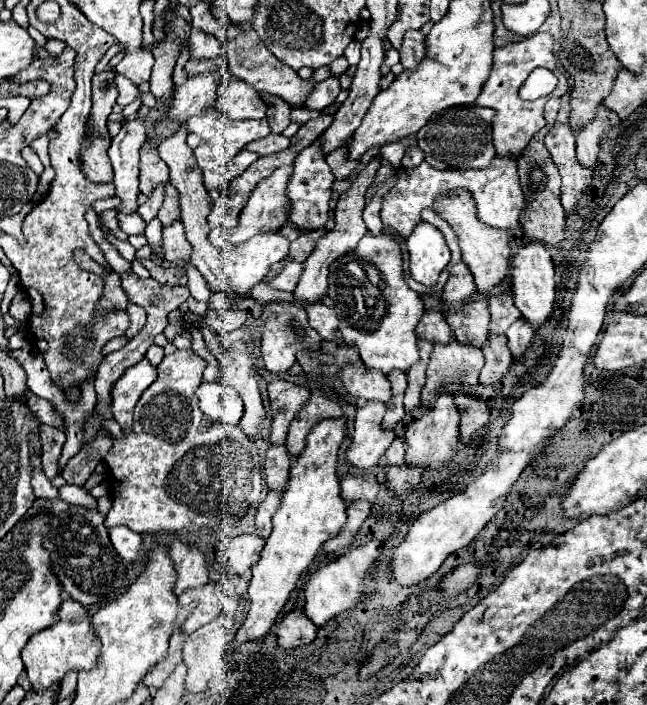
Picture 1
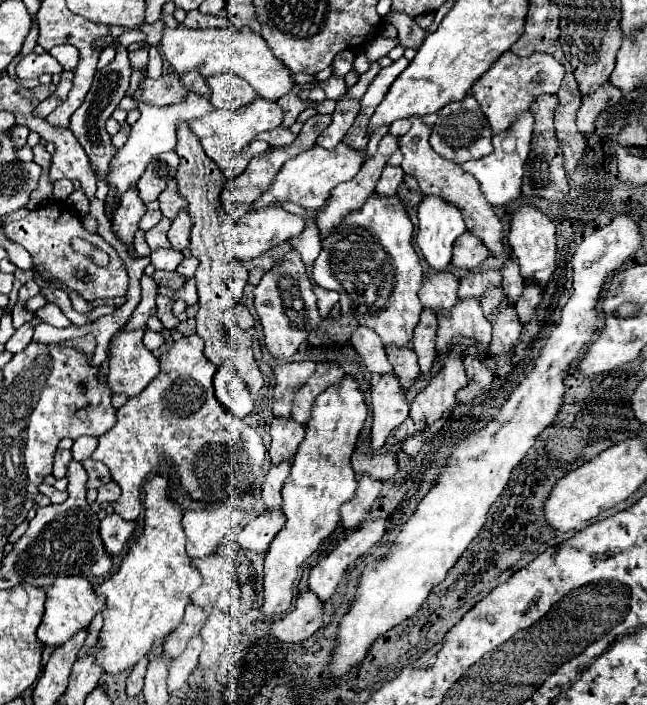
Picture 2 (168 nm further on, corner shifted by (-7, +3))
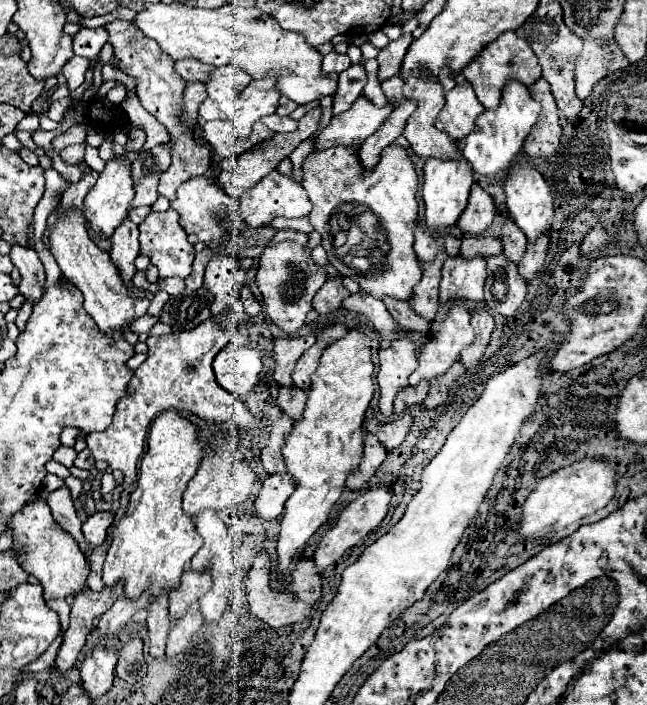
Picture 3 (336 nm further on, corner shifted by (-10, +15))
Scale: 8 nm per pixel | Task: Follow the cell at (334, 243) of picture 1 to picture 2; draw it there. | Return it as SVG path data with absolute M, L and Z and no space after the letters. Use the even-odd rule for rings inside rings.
M385 134L383 140L379 142L375 156L363 162L357 176L333 188L327 206L317 214L317 226L323 238L331 228L339 226L339 220L343 220L347 212L359 210L365 204L367 196L375 190L375 184L387 162L387 156L391 156L397 148L399 148L399 138L393 134Z

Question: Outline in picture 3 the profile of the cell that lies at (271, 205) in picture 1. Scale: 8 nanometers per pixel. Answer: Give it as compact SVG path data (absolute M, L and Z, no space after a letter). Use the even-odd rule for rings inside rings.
M360 96L350 110L346 110L340 116L334 116L330 124L314 138L314 150L326 150L336 146L358 146L378 132L378 128L384 124L384 120L390 116L394 106L378 108L364 96Z

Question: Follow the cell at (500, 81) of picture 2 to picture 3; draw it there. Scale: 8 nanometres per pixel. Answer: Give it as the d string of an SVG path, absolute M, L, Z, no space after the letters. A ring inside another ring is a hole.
M504 32L502 36L498 36L494 42L490 42L480 54L478 58L474 58L464 70L462 70L464 78L472 84L478 100L482 102L482 106L486 110L494 110L500 100L502 100L502 88L504 84L508 84L510 80L518 80L522 84L534 84L538 78L542 78L542 66L538 64L538 58L534 56L530 44L516 36L514 32Z

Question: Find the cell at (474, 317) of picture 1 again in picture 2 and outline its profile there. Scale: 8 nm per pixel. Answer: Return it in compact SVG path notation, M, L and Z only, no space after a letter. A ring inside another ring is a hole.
M471 270L461 278L459 296L461 298L481 298L483 290L501 286L499 270Z

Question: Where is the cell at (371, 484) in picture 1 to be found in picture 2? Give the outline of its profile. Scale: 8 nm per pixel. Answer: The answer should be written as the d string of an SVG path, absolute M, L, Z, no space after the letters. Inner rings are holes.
M355 450L351 456L351 464L357 474L369 474L371 478L385 482L393 478L393 474L397 472L397 454L391 450L371 452L371 454Z

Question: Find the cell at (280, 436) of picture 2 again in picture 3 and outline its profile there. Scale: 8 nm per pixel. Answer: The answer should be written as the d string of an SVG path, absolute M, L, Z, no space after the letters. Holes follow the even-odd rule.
M292 386L292 388L280 388L280 394L278 394L278 406L280 406L280 412L290 416L294 422L300 420L302 412L304 412L304 406L306 406L306 394Z

